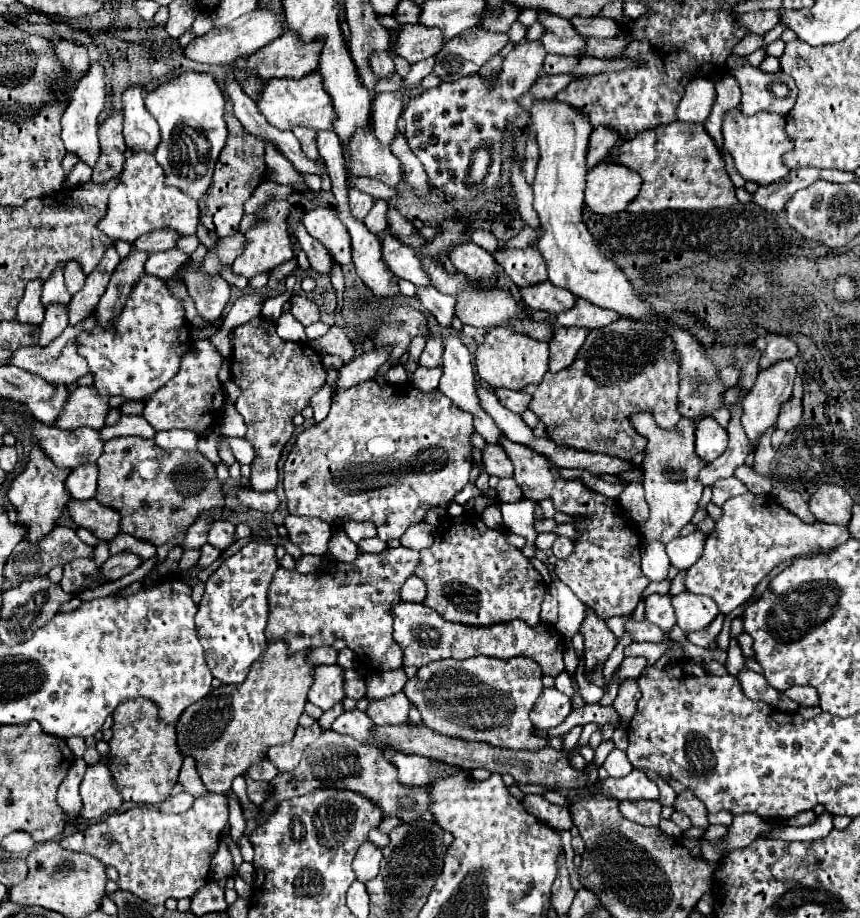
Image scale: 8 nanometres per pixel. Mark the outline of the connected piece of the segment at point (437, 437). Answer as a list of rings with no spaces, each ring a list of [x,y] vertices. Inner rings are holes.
[[[375,380],[337,390],[327,418],[299,432],[285,460],[287,510],[295,516],[321,518],[331,526],[349,520],[371,520],[383,542],[401,538],[409,526],[423,522],[431,508],[447,506],[449,500],[453,500],[453,496],[457,496],[469,482],[471,432],[473,418],[439,390],[423,392],[409,382],[403,386],[387,384],[381,388]]]

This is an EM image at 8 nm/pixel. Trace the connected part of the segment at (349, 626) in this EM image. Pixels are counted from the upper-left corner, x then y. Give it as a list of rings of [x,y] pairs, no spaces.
[[[399,546],[385,548],[379,554],[359,554],[353,562],[339,562],[337,572],[327,572],[329,568],[323,568],[311,574],[301,574],[297,570],[285,570],[283,566],[279,566],[267,594],[269,622],[265,628],[265,636],[269,642],[283,640],[289,654],[315,646],[331,646],[333,640],[341,638],[361,662],[371,662],[371,670],[397,670],[403,666],[403,652],[401,646],[393,640],[391,608],[401,602],[399,590],[403,582],[413,574],[415,564],[419,564],[419,552]]]

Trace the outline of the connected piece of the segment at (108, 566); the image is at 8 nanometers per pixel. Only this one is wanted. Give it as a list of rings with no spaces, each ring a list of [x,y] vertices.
[[[121,552],[115,556],[109,556],[109,560],[101,566],[101,580],[111,582],[111,580],[119,580],[121,576],[133,572],[143,560],[131,552]]]

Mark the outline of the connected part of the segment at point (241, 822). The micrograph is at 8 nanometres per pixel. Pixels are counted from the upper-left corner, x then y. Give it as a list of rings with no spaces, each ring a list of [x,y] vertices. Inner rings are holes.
[[[233,792],[227,794],[229,800],[229,824],[231,824],[231,838],[237,844],[237,840],[243,836],[245,832],[245,818],[243,818],[242,809],[239,800]]]

